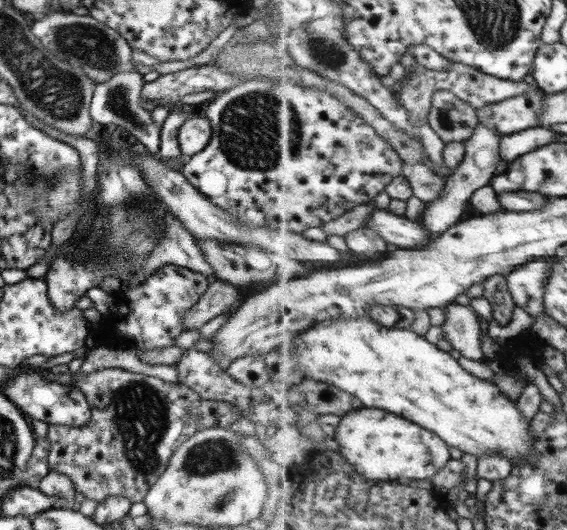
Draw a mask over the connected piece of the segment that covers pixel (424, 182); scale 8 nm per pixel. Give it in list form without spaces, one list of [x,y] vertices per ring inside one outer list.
[[[405,162],[403,173],[413,185],[415,196],[424,202],[436,201],[447,186],[446,178],[433,171],[428,164],[413,164]]]

